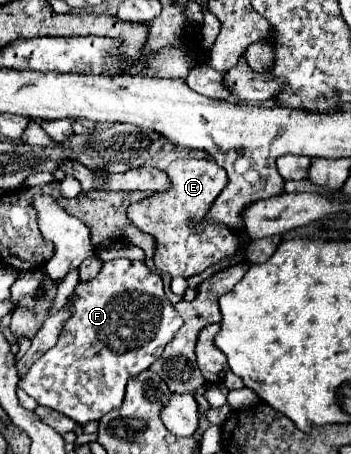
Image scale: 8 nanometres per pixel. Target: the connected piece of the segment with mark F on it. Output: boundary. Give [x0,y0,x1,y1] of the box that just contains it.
[18,260,182,426]

